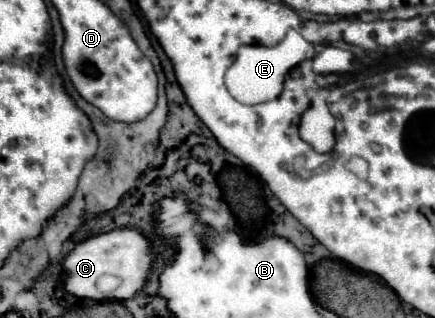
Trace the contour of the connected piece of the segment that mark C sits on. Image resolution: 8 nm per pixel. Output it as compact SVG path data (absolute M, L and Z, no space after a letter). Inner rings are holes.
M115 229L77 243L63 259L59 281L67 293L81 299L125 301L143 289L153 257L149 241L137 229Z

